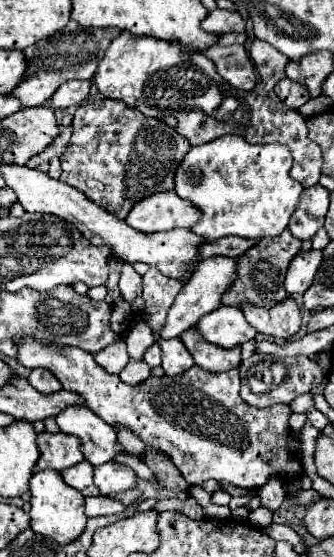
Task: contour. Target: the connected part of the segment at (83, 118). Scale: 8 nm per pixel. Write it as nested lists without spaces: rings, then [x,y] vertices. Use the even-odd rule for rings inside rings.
[[[88,99],[82,103],[72,121],[72,137],[62,153],[62,175],[60,181],[82,191],[90,201],[106,209],[108,213],[114,213],[116,217],[124,219],[122,215],[128,213],[140,199],[150,197],[160,191],[174,191],[174,175],[176,167],[184,159],[184,153],[188,153],[188,139],[182,137],[174,127],[168,127],[160,119],[144,117],[138,109],[130,109],[130,105],[124,105],[124,101],[116,99]]]

